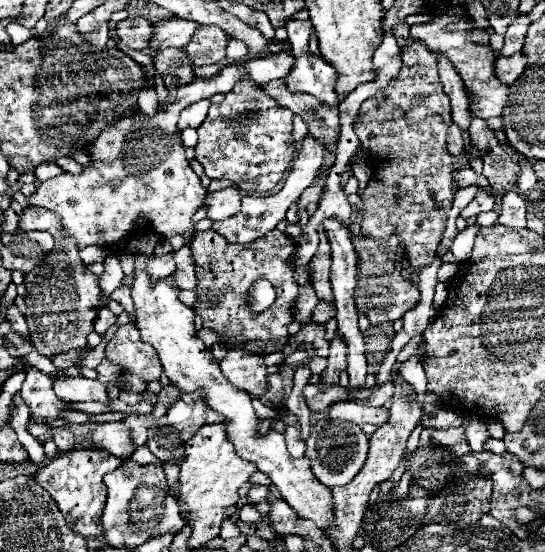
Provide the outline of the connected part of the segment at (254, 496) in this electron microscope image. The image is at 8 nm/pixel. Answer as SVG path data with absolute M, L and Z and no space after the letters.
M252 486L252 488L248 490L248 496L246 496L246 502L248 502L248 504L254 504L254 506L260 510L262 516L266 516L268 510L270 510L270 504L266 502L268 492L270 492L268 486Z

